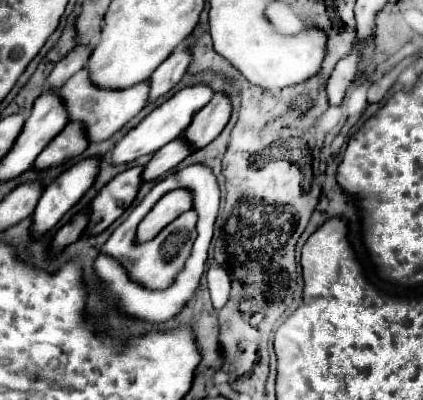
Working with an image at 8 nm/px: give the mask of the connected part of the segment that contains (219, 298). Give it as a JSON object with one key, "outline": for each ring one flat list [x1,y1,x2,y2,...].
{"outline":[[210,267,206,273,206,279,208,279,208,291,210,291,212,305,216,311,220,311,228,301,230,275,226,271,222,271,222,267]]}

